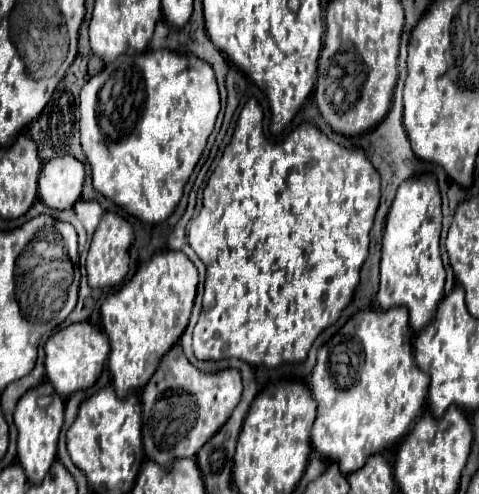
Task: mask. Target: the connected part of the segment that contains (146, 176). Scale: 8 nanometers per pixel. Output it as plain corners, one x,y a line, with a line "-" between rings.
146,50
106,64
80,92
80,142
92,168
94,188
142,222
156,224
166,220
180,202
182,190
214,130
218,112
216,74
202,58
170,50

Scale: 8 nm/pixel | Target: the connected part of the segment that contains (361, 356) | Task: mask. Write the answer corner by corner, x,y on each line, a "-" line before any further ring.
394,306
390,310
360,310
356,312
336,336
330,338
318,350
318,362
314,366
312,394
318,402
318,416
314,420
310,438
312,448
328,458
336,460
344,474
356,472
364,466
370,454
380,452
392,442
402,440
412,420
420,414
426,392
428,392
428,374
424,374
412,358
412,332
408,324
408,310

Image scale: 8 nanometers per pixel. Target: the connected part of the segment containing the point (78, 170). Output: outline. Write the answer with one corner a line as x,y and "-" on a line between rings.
74,156
44,162
38,180
38,198
54,210
72,208
74,202
80,200
84,174
84,164

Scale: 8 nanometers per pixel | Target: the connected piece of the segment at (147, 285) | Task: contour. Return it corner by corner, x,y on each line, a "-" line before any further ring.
158,252
140,264
136,274
118,292
102,302
102,326
110,338
108,368
120,398
148,384
160,358
182,336
196,298
198,270
180,252

